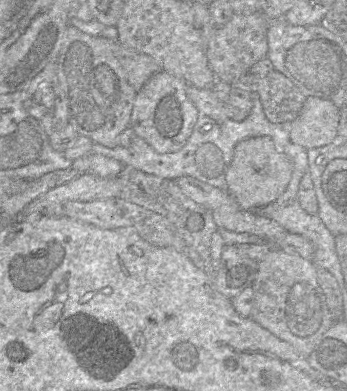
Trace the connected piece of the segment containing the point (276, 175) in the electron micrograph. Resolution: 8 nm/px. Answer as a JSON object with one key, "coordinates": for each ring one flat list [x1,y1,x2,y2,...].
{"coordinates":[[269,136,248,138,234,148,233,158,226,173,228,192,241,210,258,211,275,201,286,190,292,172,292,161,278,150]]}

